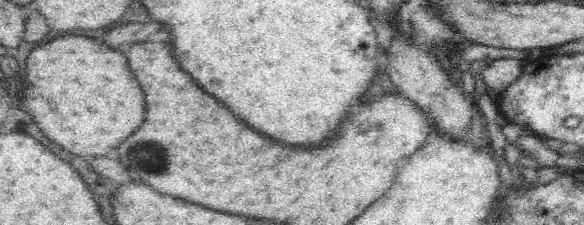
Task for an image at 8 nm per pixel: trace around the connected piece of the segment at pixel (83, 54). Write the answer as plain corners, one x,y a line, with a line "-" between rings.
81,35
55,38
29,54
23,108
49,140
82,158
117,148
145,120
143,90
129,70
127,56

